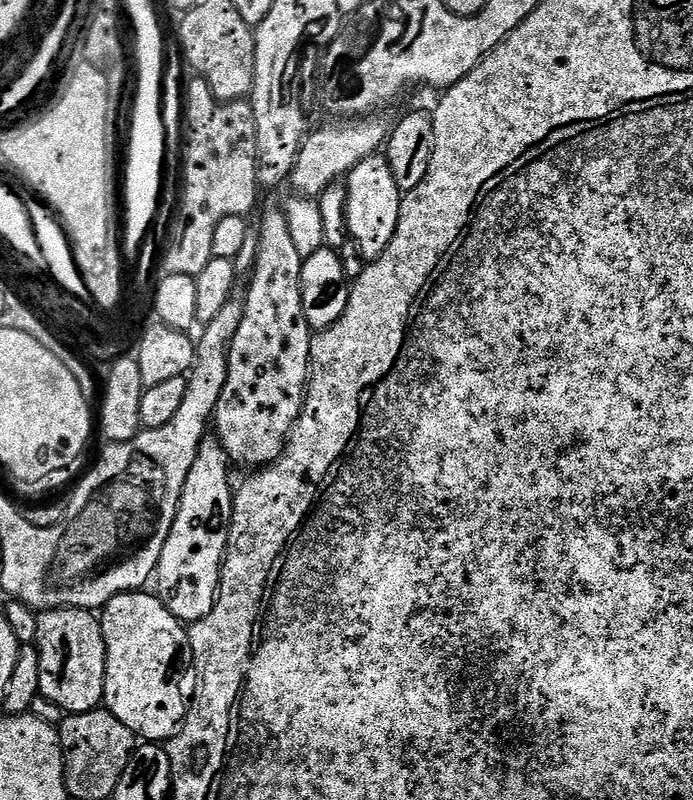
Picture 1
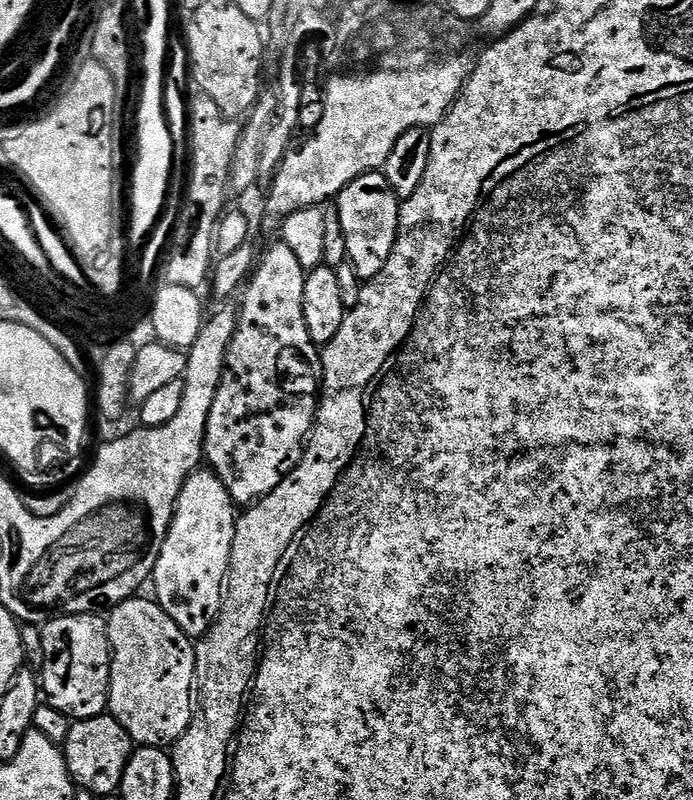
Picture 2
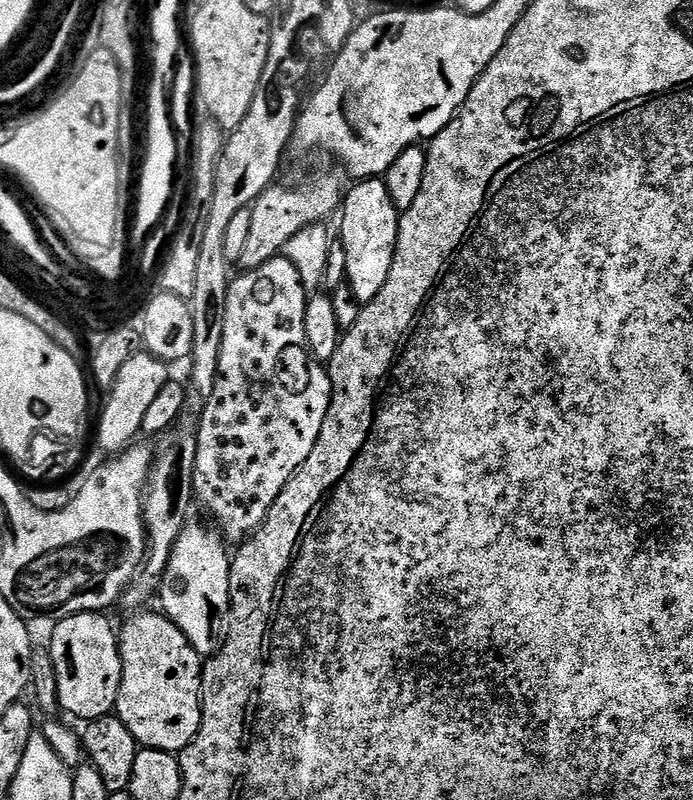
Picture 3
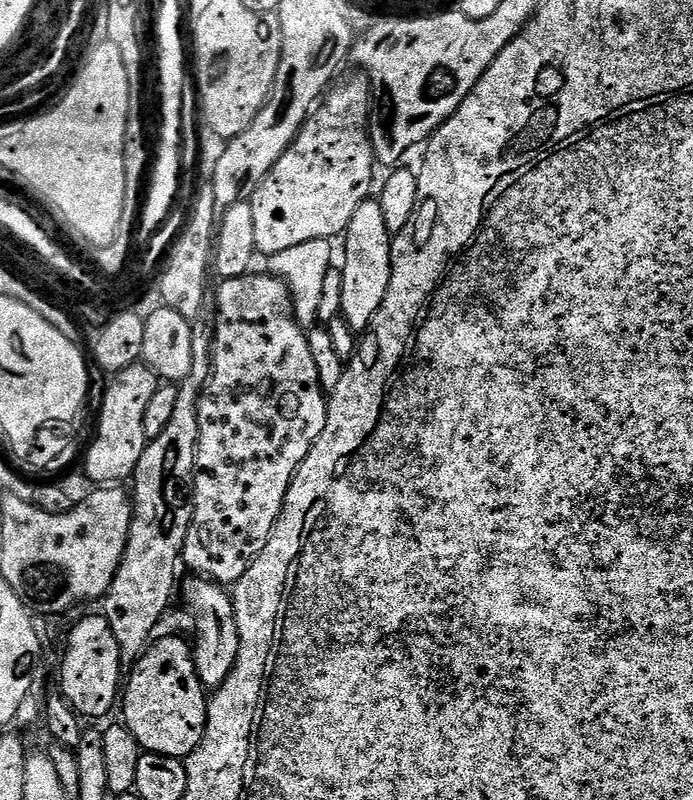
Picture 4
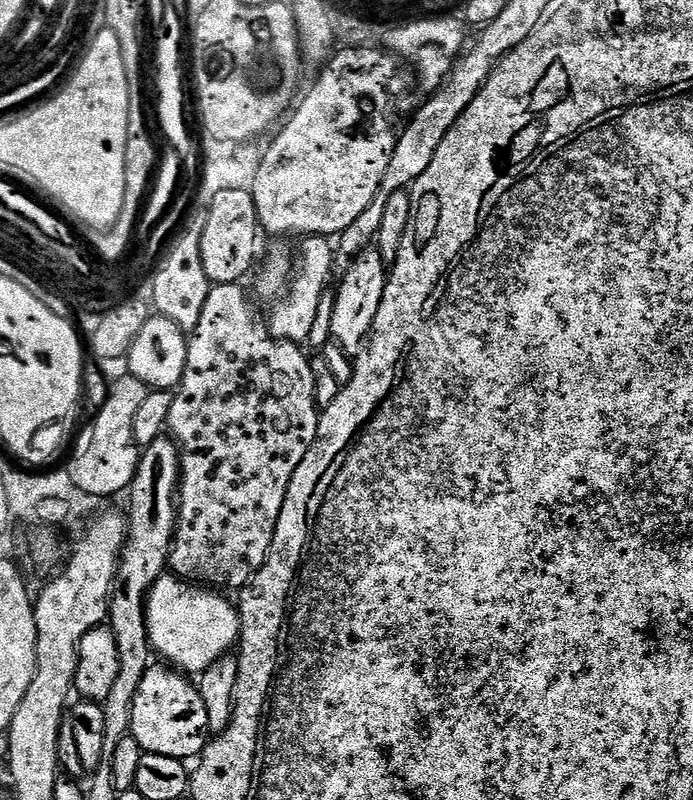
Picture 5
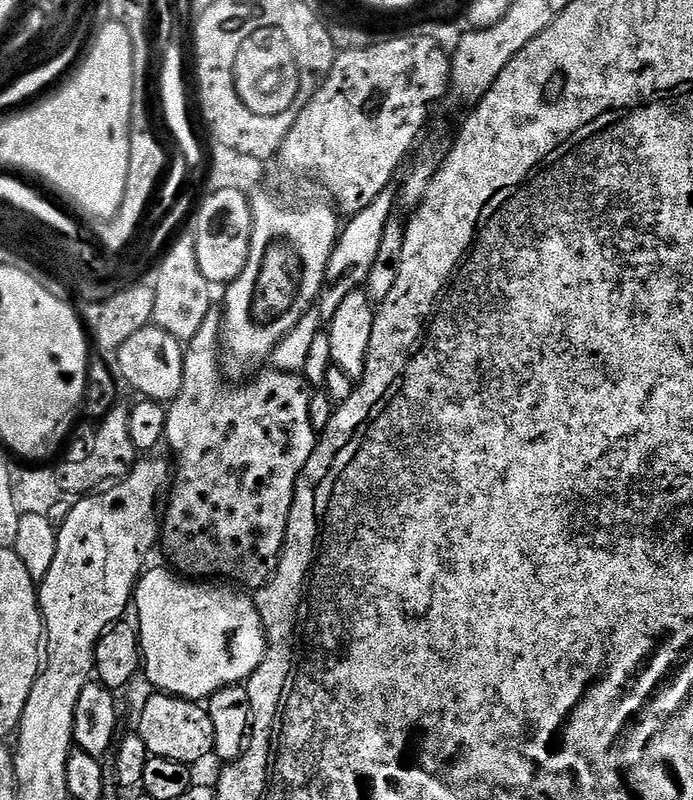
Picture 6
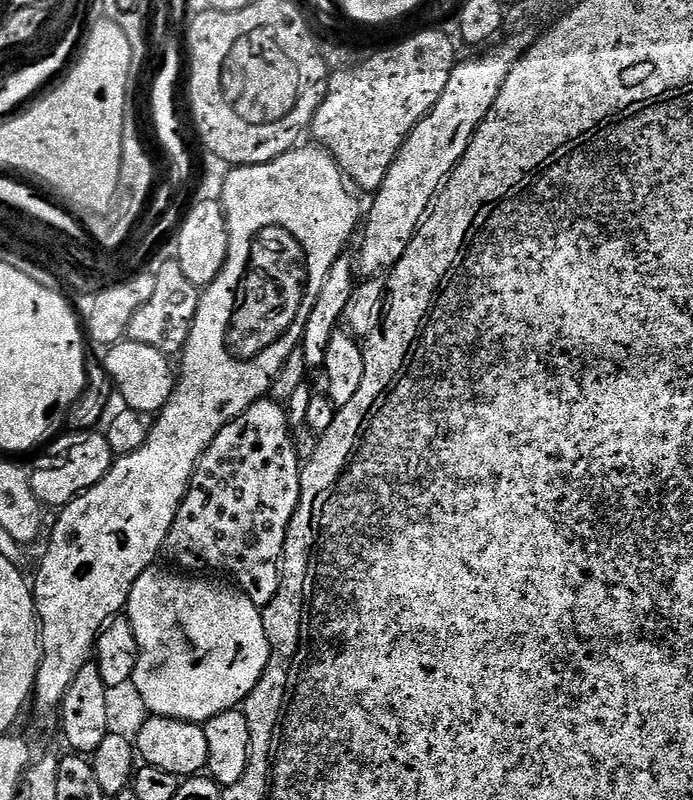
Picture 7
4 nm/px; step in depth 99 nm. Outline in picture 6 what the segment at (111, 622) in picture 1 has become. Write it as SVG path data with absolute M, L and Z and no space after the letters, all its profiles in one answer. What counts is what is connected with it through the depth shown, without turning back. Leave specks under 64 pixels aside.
M152 694L140 712L138 734L152 756L176 760L180 764L195 766L214 752L214 726L208 717L207 707L176 696Z

